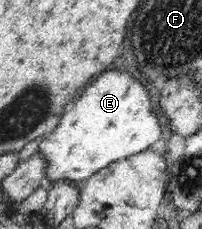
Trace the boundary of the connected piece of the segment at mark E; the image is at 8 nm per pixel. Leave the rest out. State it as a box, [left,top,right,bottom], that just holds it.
[38,69,164,188]

